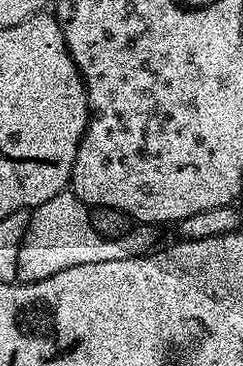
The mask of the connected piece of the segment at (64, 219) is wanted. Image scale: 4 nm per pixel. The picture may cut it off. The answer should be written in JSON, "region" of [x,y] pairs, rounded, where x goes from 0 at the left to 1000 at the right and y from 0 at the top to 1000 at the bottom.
{"region":[[[288,516],[247,522],[206,549],[144,568],[74,680],[66,762],[91,773],[189,768],[255,735],[305,735],[305,724],[354,724],[387,713],[502,713],[572,697],[605,697],[646,672],[642,642],[621,617],[560,615],[531,642],[498,653],[440,653],[379,612],[383,579]]]}

